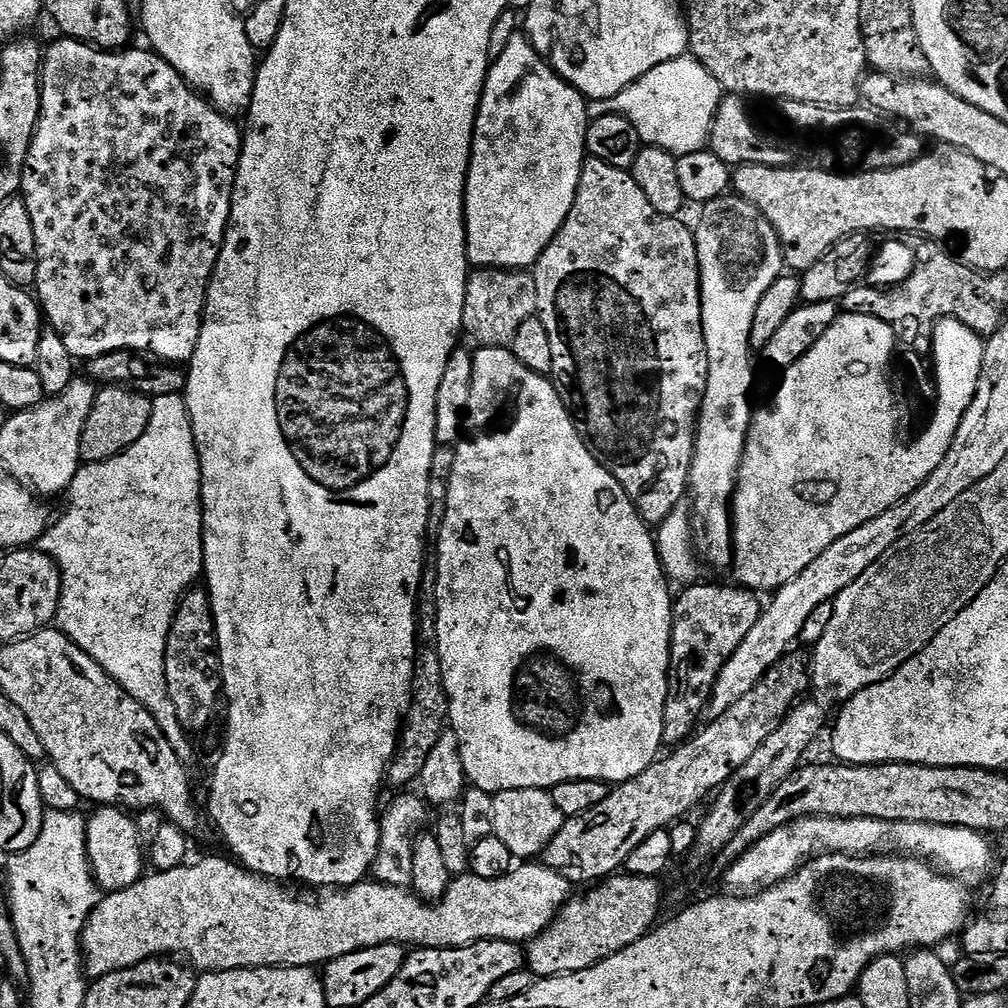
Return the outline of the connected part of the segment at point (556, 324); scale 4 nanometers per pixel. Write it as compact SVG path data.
M585 159L582 174L578 182L578 190L574 198L574 206L570 206L570 214L566 214L566 222L554 234L550 246L538 258L534 265L532 277L538 286L538 315L542 326L546 326L546 334L550 334L550 351L554 353L554 362L550 379L555 384L562 402L578 421L580 436L584 444L594 454L594 458L626 490L626 494L634 502L641 518L649 526L658 526L675 508L681 507L683 498L689 491L688 475L692 469L692 455L696 445L696 417L700 415L702 398L708 381L708 355L704 341L702 326L702 302L700 301L700 267L698 266L698 250L696 238L691 227L683 224L683 219L674 216L663 216L650 206L646 194L638 190L638 182L634 182L631 171L614 166L606 166L606 162Z

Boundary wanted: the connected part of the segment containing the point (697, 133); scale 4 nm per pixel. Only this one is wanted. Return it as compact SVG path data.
M685 54L676 60L662 62L662 66L654 66L654 70L642 74L642 78L618 96L588 100L588 118L593 120L618 112L634 122L634 130L638 130L645 145L661 148L679 158L705 151L712 119L720 109L721 99L721 86L710 70L706 70L706 66L702 66L695 56Z

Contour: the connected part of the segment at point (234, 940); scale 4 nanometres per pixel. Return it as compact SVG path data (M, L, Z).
M208 856L205 860L200 860L197 864L185 862L180 868L166 870L165 872L153 871L151 874L141 876L137 884L132 884L128 888L123 888L117 892L107 893L99 902L95 910L90 914L90 918L84 927L82 937L82 951L84 953L84 967L87 975L92 978L99 978L106 974L114 974L123 968L133 968L138 962L143 960L154 960L157 958L187 958L193 969L201 973L225 972L226 970L242 970L243 968L311 968L323 966L330 960L342 958L342 954L354 954L354 950L359 948L373 948L379 944L399 944L401 946L419 946L421 948L466 948L469 944L479 940L510 940L513 942L527 942L534 939L539 932L545 932L548 925L555 920L563 904L567 904L570 899L570 882L565 876L552 868L545 868L540 862L524 862L513 867L510 874L502 878L487 880L478 878L471 874L457 876L448 886L448 893L439 902L425 902L408 888L395 888L389 884L379 882L361 882L353 884L351 888L339 890L324 890L317 895L312 890L300 890L304 892L291 892L288 886L283 883L269 880L266 876L258 876L254 872L248 871L235 859L227 858L223 860L220 856Z

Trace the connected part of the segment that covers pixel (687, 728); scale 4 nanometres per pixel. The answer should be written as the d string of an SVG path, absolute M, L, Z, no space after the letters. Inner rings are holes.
M697 582L685 587L681 591L684 593L681 596L679 593L672 605L672 645L670 646L670 666L668 667L668 693L662 722L664 744L668 746L683 744L689 736L697 731L708 707L708 699L712 696L714 682L718 682L718 674L722 670L722 666L726 666L726 662L732 657L734 650L738 650L738 646L742 646L742 638L746 638L746 634L750 634L754 622L758 622L762 611L762 600L761 604L759 600L761 597L755 591L743 586L733 586L731 583L729 583L730 585L704 583Z

